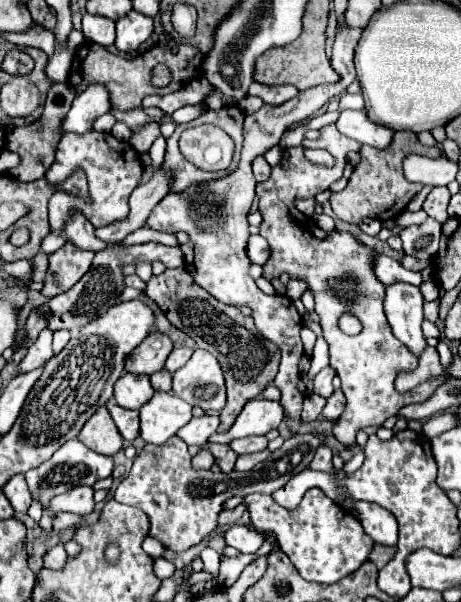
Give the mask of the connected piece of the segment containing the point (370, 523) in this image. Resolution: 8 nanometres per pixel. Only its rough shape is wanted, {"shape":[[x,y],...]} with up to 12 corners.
{"shape":[[374,502],[338,504],[358,512],[364,532],[376,544],[398,544],[398,522]]}

